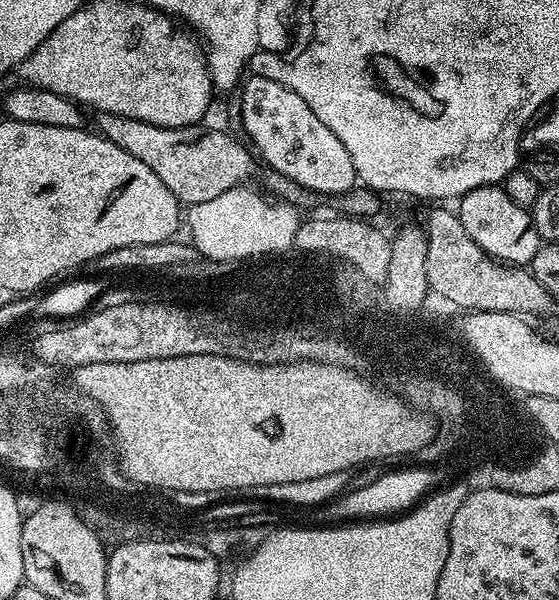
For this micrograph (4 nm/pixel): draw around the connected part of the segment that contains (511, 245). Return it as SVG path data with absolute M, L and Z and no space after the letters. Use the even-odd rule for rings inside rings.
M499 185L477 187L458 198L457 205L461 227L469 231L469 239L473 239L481 251L508 267L530 266L533 255L537 255L541 244L535 224L531 222L530 212L513 203L503 188Z

